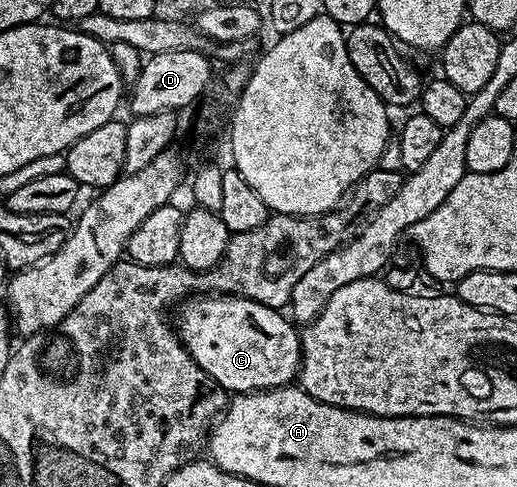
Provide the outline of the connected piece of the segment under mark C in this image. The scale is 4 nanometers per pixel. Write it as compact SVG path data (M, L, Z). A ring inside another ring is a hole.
M235 294L218 296L191 296L182 303L177 335L192 360L199 364L222 390L232 395L250 394L252 390L275 390L278 386L290 386L299 372L300 331L290 317L282 318L274 306L266 306L256 298L239 298Z

